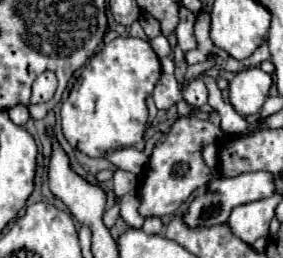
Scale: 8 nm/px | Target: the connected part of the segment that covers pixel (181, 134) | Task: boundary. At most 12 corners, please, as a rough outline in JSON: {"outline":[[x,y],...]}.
{"outline":[[178,118],[140,186],[144,218],[176,214],[212,172],[210,120]]}

